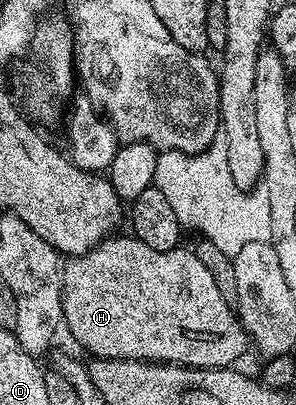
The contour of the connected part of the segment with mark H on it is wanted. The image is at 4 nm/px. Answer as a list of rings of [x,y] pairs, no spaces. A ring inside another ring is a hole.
[[[109,235],[100,241],[90,251],[83,253],[81,257],[73,257],[65,260],[62,265],[62,284],[64,286],[64,294],[62,295],[62,307],[64,308],[64,325],[66,329],[72,332],[72,337],[85,349],[86,352],[92,353],[96,359],[130,359],[131,361],[155,361],[157,363],[171,363],[174,365],[191,365],[194,369],[226,369],[237,364],[236,360],[244,353],[244,348],[249,348],[250,342],[248,334],[240,326],[240,318],[236,316],[233,306],[226,303],[226,299],[222,299],[222,294],[218,291],[218,286],[214,284],[214,275],[210,275],[210,271],[206,271],[206,263],[202,263],[202,259],[198,259],[198,255],[191,248],[177,247],[170,251],[154,251],[154,247],[146,247],[146,243],[142,243],[135,235],[127,235],[128,237],[116,237],[117,235]]]

